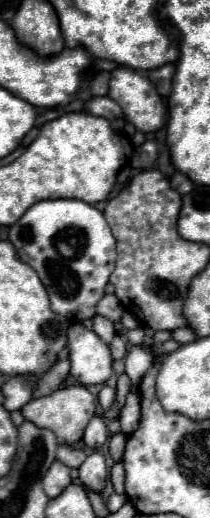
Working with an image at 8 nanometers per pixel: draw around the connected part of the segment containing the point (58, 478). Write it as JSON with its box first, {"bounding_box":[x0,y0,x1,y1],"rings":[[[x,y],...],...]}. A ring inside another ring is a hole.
{"bounding_box":[42,462,72,498],"rings":[[[54,462],[50,466],[50,470],[46,472],[46,476],[42,478],[42,486],[44,486],[44,492],[48,498],[56,498],[60,496],[60,492],[72,482],[70,478],[70,468],[64,466],[62,462]]]}

